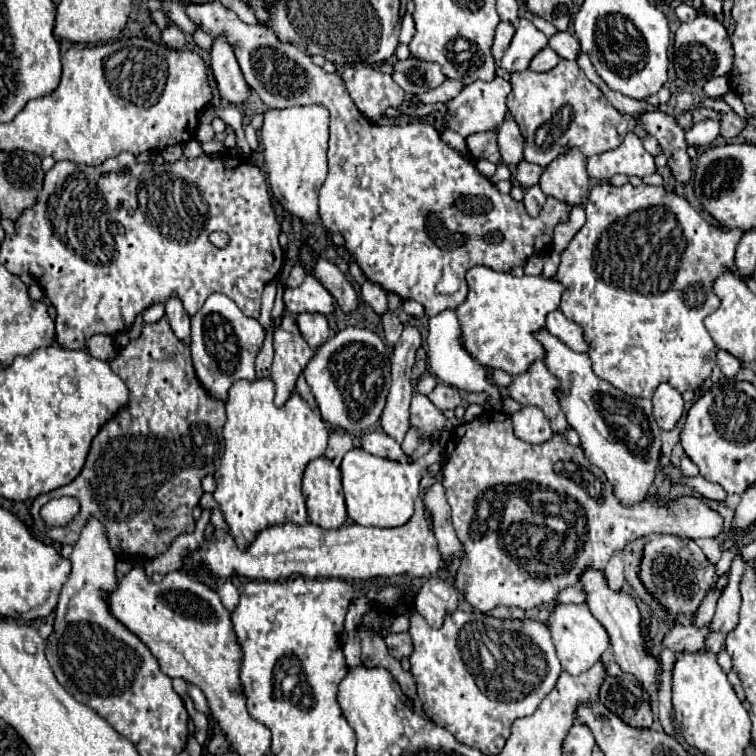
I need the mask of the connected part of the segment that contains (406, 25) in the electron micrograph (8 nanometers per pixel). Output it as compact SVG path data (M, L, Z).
M406 12L406 14L404 14L404 18L402 18L400 42L402 42L402 44L410 44L412 36L414 36L414 18L412 18L412 14L410 14L410 12Z

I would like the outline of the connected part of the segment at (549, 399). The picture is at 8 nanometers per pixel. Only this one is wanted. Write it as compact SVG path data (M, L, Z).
M536 360L526 374L514 376L514 382L508 390L510 398L522 406L532 404L540 408L548 418L554 434L564 434L570 430L564 412L560 410L560 402L556 402L556 376L544 366L542 360Z

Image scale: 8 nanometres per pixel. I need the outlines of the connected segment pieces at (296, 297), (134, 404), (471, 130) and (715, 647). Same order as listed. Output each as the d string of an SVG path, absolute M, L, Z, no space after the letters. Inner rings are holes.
M306 276L306 280L298 288L284 290L284 306L292 314L302 312L330 314L334 310L334 298L314 276Z
M166 316L154 324L144 324L142 334L130 340L124 348L120 348L108 364L128 386L130 390L128 404L100 428L100 432L92 440L82 472L70 484L38 496L32 502L30 510L36 528L42 530L54 542L74 546L86 520L90 516L96 516L106 526L110 546L120 560L128 556L156 558L158 554L168 550L168 546L176 536L194 532L196 522L192 512L204 494L200 480L206 474L214 474L218 470L224 452L224 436L222 436L222 426L226 422L224 402L214 398L198 382L190 358L190 348L174 336ZM62 496L78 498L80 512L64 526L48 526L40 516L40 508L46 502Z
M496 76L492 82L480 82L478 80L470 86L464 86L462 92L448 102L448 116L446 116L448 128L458 132L464 138L470 136L470 134L478 134L478 132L498 130L500 122L504 122L504 118L508 114L506 98L508 98L510 92L512 92L510 82L502 80L500 76Z
M736 556L732 560L730 572L728 572L728 584L722 590L716 614L714 614L714 618L710 622L712 634L706 640L706 650L710 650L710 652L720 652L720 648L724 644L724 634L728 634L730 630L736 628L740 602L742 602L740 582L744 578L744 570L746 570L746 560L742 556Z

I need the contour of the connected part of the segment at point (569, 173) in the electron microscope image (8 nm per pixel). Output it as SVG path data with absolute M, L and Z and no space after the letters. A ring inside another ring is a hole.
M580 150L552 160L540 178L540 188L546 196L552 196L568 206L580 206L590 190L590 178L586 174L586 158Z

